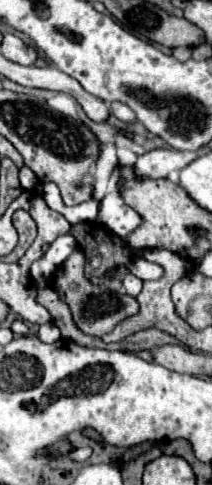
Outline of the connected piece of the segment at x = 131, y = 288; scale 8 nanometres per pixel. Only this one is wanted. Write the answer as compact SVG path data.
M126 274L126 276L122 278L122 286L124 286L126 294L130 294L130 296L138 296L140 290L142 290L142 280L136 278L134 274Z

